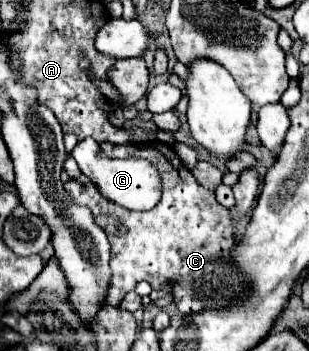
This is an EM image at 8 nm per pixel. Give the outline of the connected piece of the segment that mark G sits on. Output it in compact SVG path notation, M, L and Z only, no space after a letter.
M84 139L80 141L74 151L72 157L76 159L80 171L96 185L96 189L104 195L104 199L132 209L132 211L148 211L152 207L156 207L156 203L162 197L162 181L158 175L158 169L148 161L148 159L140 159L140 157L128 157L128 159L112 159L106 157L100 149L100 145L94 139Z

